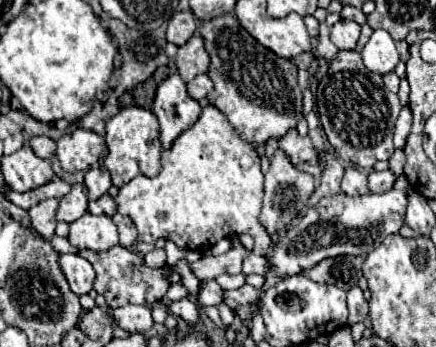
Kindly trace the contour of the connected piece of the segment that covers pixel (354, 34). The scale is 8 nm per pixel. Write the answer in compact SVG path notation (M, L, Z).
M340 19L332 29L330 29L330 39L338 49L356 49L360 37L360 25L354 21Z

